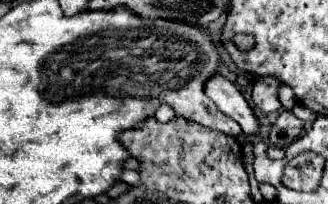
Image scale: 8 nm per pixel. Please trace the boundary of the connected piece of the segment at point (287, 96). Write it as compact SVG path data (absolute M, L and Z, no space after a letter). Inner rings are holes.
M282 83L282 86L280 86L278 97L280 98L282 106L287 110L292 110L293 107L298 103L292 88L284 83Z

